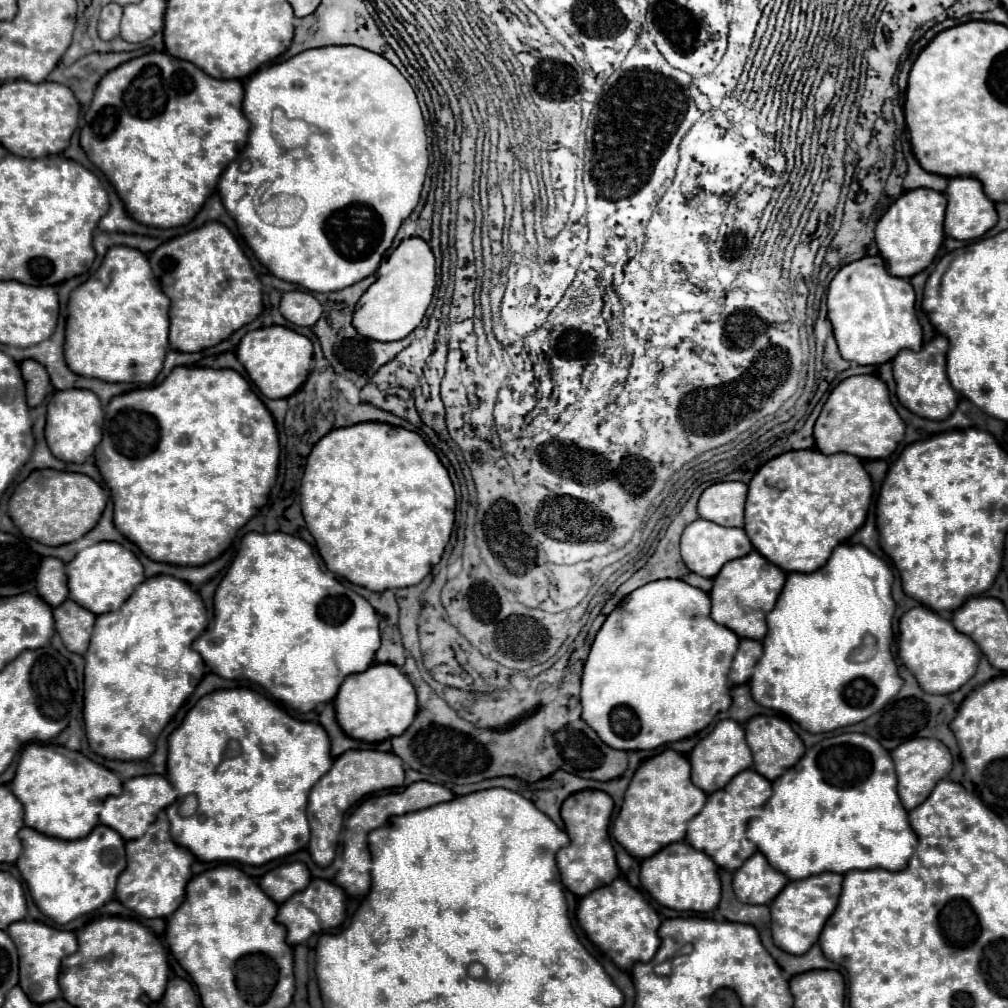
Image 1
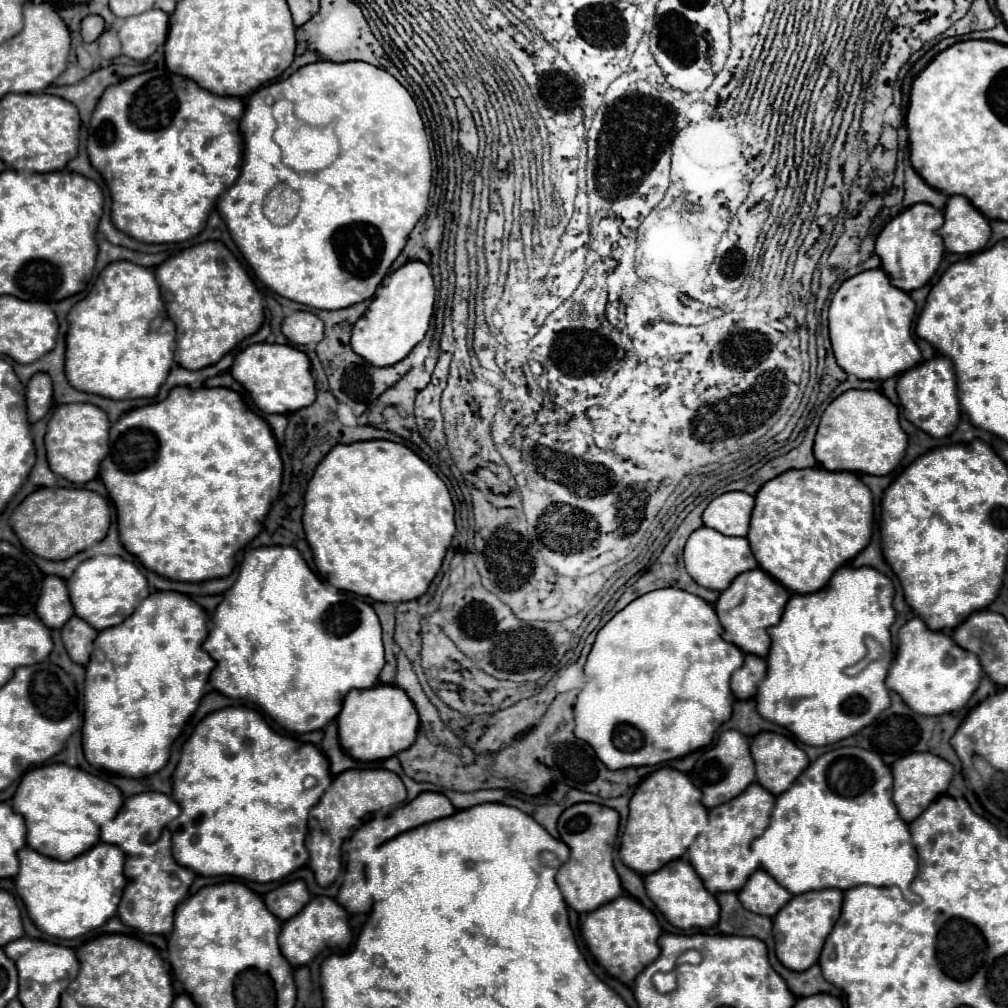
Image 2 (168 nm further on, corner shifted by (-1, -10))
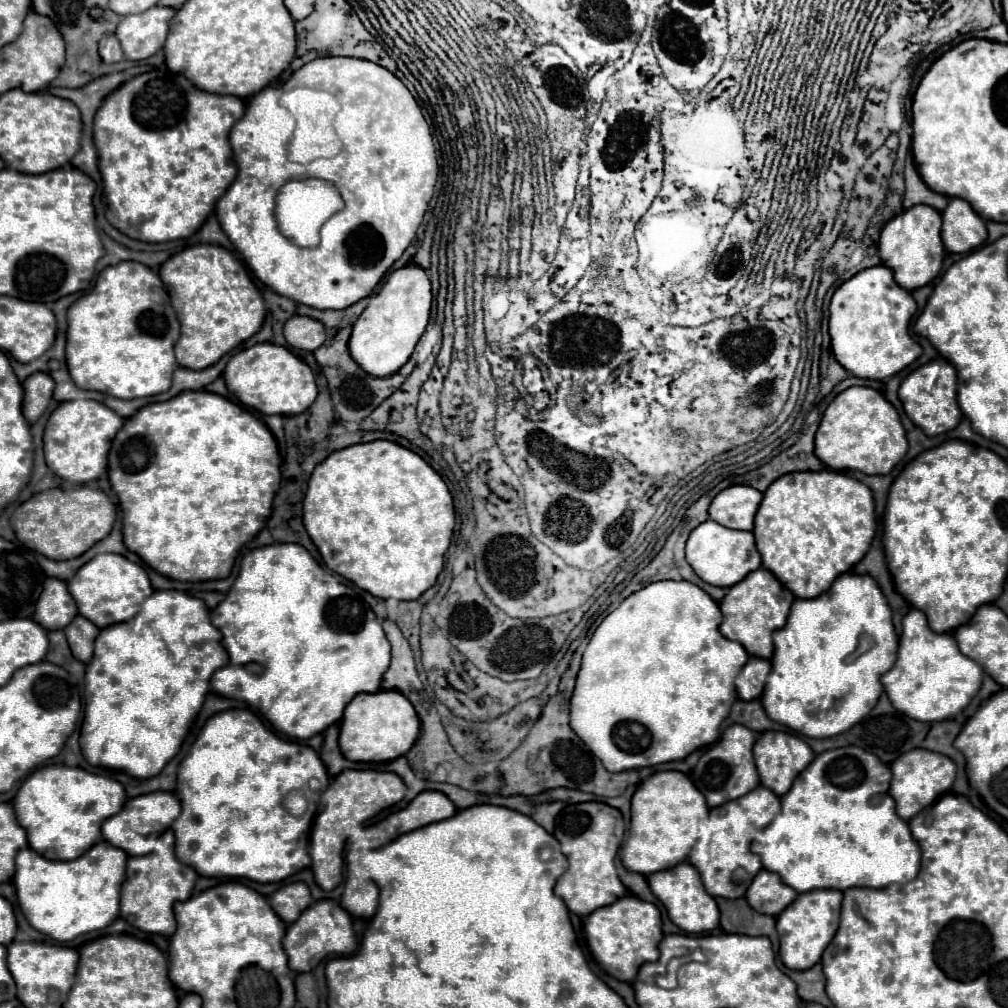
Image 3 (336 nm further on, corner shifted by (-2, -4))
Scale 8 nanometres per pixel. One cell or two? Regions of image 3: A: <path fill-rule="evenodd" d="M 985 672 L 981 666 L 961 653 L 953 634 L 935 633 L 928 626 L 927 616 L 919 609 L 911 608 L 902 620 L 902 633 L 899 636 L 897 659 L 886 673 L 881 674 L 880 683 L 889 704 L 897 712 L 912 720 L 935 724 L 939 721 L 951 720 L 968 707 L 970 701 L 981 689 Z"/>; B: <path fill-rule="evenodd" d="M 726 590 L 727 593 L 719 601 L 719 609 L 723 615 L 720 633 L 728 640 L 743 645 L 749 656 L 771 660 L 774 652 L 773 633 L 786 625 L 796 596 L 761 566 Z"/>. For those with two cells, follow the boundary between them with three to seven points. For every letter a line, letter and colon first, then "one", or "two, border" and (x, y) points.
A: one
B: one

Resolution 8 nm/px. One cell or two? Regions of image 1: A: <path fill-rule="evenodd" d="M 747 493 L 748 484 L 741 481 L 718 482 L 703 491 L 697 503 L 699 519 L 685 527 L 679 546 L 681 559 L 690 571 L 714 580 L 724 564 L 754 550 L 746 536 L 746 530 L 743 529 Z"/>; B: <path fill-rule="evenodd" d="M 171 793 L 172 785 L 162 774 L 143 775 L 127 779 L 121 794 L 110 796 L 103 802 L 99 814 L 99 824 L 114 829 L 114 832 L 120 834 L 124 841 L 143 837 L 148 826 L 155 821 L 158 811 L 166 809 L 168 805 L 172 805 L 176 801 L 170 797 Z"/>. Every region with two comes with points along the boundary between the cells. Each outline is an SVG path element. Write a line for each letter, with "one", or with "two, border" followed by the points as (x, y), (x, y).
A: two, border (699, 518), (705, 518), (724, 526), (742, 528)
B: one

